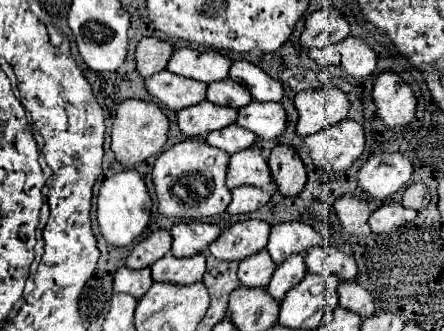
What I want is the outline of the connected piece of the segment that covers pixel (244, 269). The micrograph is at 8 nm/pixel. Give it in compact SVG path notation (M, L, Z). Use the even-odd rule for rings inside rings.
M267 250L239 264L239 280L247 288L267 288L273 272L275 272L275 264L271 256L267 256Z

